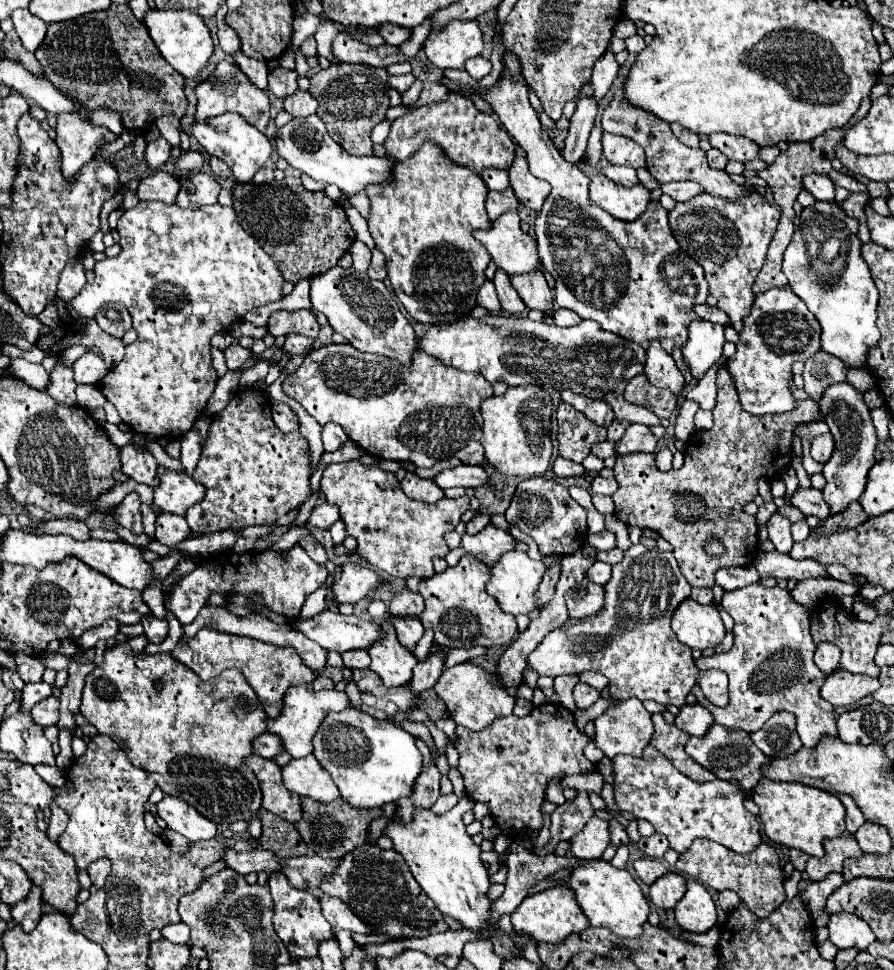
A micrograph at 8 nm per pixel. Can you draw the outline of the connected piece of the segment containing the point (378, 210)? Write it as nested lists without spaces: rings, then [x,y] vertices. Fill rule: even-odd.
[[[423,144],[417,156],[395,164],[393,184],[373,184],[365,192],[371,200],[369,232],[377,248],[385,254],[387,278],[411,318],[423,324],[451,324],[465,318],[477,304],[477,292],[485,282],[485,268],[491,262],[485,246],[473,238],[473,230],[489,230],[491,226],[485,210],[489,190],[481,176],[449,164],[449,160],[437,152],[435,144]]]

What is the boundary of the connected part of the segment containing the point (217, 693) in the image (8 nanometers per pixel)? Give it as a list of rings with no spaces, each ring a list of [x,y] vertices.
[[[127,642],[118,643],[105,652],[103,664],[85,678],[81,714],[99,734],[113,738],[137,768],[149,772],[165,794],[185,800],[215,824],[249,820],[261,808],[263,794],[245,758],[253,754],[251,742],[267,730],[267,714],[253,688],[237,670],[225,670],[217,680],[203,682],[167,652],[135,654]]]

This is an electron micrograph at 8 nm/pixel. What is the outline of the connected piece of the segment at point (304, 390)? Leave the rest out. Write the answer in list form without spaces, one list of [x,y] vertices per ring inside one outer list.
[[[329,344],[313,350],[299,370],[283,382],[283,390],[321,426],[327,422],[339,424],[359,448],[375,458],[397,460],[403,464],[411,462],[421,468],[431,468],[435,462],[451,456],[459,458],[463,464],[485,464],[481,446],[481,402],[493,396],[493,386],[481,374],[445,368],[445,364],[441,364],[437,358],[425,356],[425,352],[417,352],[413,358],[413,368],[405,368],[387,356],[357,352],[351,344]]]

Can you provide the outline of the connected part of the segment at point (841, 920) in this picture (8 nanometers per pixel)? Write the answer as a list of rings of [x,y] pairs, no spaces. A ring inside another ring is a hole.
[[[841,912],[837,916],[829,918],[829,940],[839,948],[855,948],[859,952],[865,952],[871,942],[875,942],[873,930],[859,918],[849,912]]]

